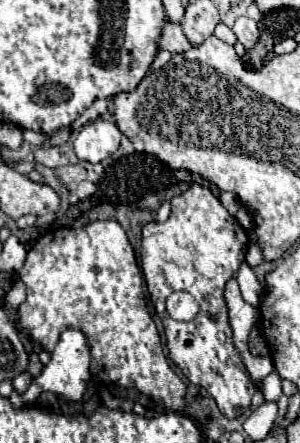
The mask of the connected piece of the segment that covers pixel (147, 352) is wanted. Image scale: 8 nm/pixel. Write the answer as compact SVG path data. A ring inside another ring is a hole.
M96 220L82 228L56 228L46 232L36 240L26 256L26 264L18 272L20 280L26 284L26 300L18 306L20 322L28 328L30 336L40 342L48 352L54 350L62 330L80 328L88 336L88 346L92 354L92 374L102 382L116 382L124 388L136 388L142 394L162 402L166 408L182 412L186 384L172 372L156 332L156 324L150 318L144 302L142 274L136 266L134 250L128 242L126 232L116 220Z

